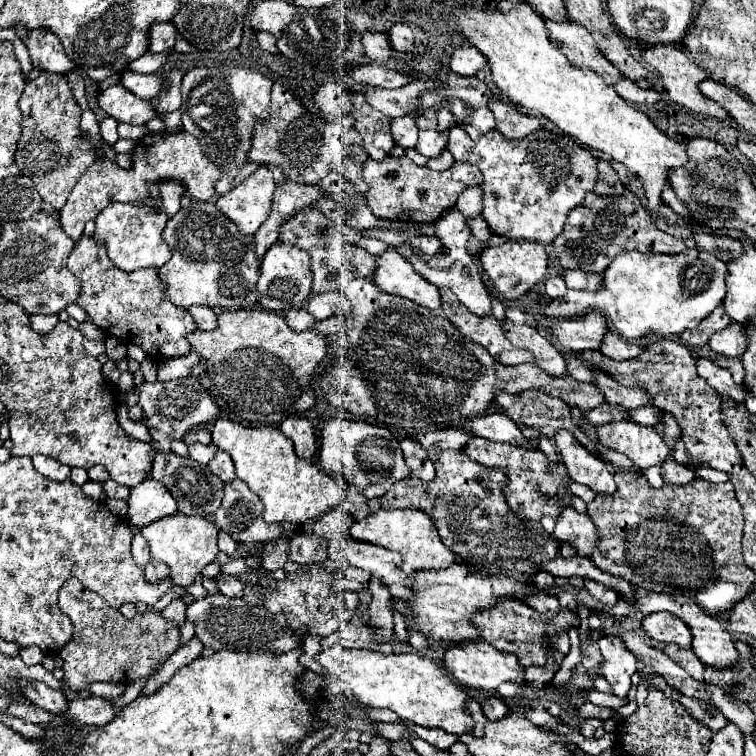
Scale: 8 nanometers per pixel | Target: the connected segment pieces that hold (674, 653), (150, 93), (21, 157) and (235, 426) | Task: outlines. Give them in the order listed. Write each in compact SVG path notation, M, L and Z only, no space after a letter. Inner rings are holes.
M666 644L664 654L668 654L668 658L676 664L680 664L694 680L702 680L704 678L704 664L696 658L696 654L690 648L680 648L676 644Z
M126 70L122 74L122 86L128 88L132 94L144 100L154 100L160 90L164 90L164 76L162 74L140 74Z
M42 72L36 80L26 84L26 90L20 100L22 110L22 134L16 148L16 164L24 176L30 176L42 200L58 212L72 186L80 180L84 170L92 166L94 152L90 142L80 130L80 106L72 94L72 88L66 76Z
M220 418L212 426L212 444L232 456L236 476L246 482L246 486L256 496L260 496L260 500L264 502L266 522L302 524L328 512L344 496L344 488L332 476L320 472L308 460L300 460L296 456L292 442L284 434L280 434L278 428L246 428L238 422Z

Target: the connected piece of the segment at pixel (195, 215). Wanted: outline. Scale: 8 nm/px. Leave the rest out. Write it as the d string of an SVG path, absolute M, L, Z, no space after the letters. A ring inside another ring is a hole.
M192 200L188 208L174 214L164 230L164 238L172 248L172 258L158 270L160 280L168 282L168 298L178 308L194 304L210 308L254 308L258 304L256 282L260 278L260 262L252 250L254 236L240 234L240 228L216 210L214 202Z

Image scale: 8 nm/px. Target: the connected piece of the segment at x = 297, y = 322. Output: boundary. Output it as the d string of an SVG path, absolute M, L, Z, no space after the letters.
M304 308L286 312L286 314L284 314L284 320L286 320L286 324L288 324L292 330L308 330L308 328L312 328L314 322L316 322Z

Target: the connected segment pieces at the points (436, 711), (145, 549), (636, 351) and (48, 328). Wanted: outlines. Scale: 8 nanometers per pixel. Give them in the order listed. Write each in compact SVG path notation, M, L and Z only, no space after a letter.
M336 644L328 650L322 650L316 656L316 662L330 676L338 676L338 678L346 680L350 684L350 688L354 690L356 698L366 706L390 708L400 718L406 718L418 726L442 728L442 730L456 734L456 736L462 736L462 734L468 734L474 730L474 720L468 714L468 710L464 708L468 694L454 682L454 678L450 678L440 668L440 664L436 664L432 658L426 658L424 654L412 654L412 652L408 652L408 654L382 654L382 652L374 652L374 650L348 650L348 648L342 648L340 644Z
M141 533L133 537L131 553L136 564L144 569L149 561L149 546Z
M606 334L606 340L604 340L602 348L600 348L602 354L606 354L608 358L614 358L614 360L632 360L632 358L638 358L642 350L644 350L642 344L628 342L628 340L620 338L618 334Z
M30 316L30 328L38 334L50 334L58 322L58 316Z

